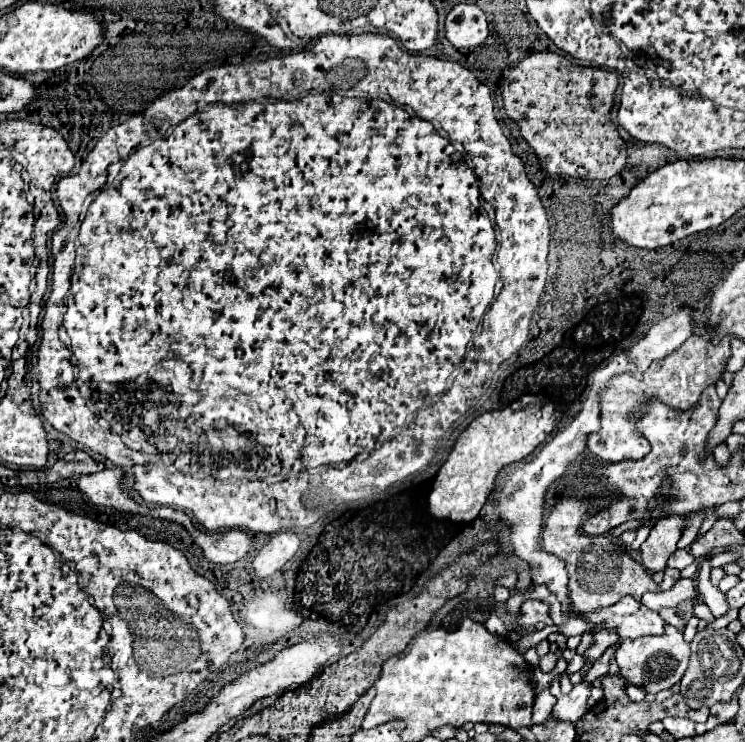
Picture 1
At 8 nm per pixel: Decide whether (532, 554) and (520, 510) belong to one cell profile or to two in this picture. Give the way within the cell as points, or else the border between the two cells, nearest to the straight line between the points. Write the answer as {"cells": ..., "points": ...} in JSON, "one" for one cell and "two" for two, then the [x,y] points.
{"cells":"one","points":[[530,555]]}

